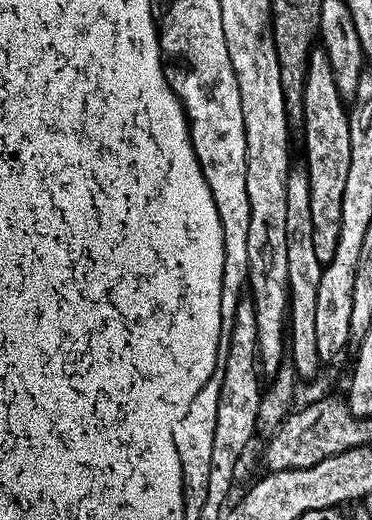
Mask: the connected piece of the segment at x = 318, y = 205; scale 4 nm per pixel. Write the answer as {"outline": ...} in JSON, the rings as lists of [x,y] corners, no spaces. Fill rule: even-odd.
{"outline":[[[322,48],[311,51],[305,76],[303,97],[303,142],[307,148],[307,179],[310,180],[310,212],[313,217],[313,250],[323,265],[332,262],[340,234],[341,201],[345,194],[345,176],[349,176],[349,120],[348,107],[337,92],[333,67]]]}

